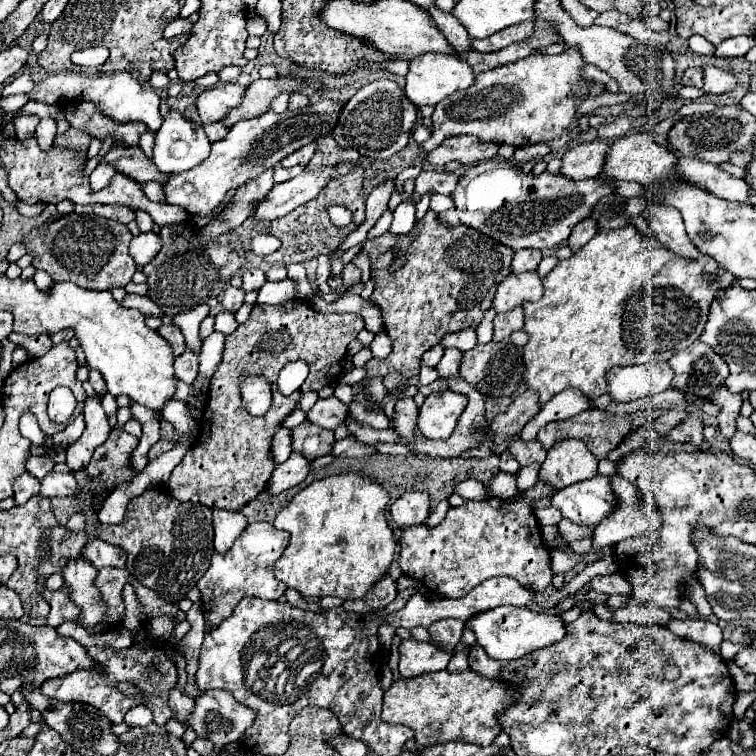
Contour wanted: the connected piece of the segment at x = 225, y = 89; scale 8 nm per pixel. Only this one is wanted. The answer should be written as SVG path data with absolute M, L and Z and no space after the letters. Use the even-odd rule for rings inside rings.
M232 82L204 90L196 102L202 124L222 120L222 116L228 110L236 108L242 102L242 96L244 96L244 88L240 84L232 84Z

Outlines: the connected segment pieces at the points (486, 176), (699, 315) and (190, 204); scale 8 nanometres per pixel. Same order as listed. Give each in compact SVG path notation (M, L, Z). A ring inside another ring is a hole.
M492 158L470 166L460 176L456 190L450 194L454 204L446 212L438 214L438 222L446 226L464 224L504 246L510 246L512 250L544 250L564 242L570 236L572 228L590 216L596 202L614 190L614 184L604 182L600 176L582 182L566 180L562 174L550 172L534 176L532 172L522 172L508 160Z
M636 226L596 232L586 246L570 258L560 260L554 272L544 278L542 300L522 304L526 312L524 330L530 336L524 346L524 382L540 394L540 404L546 404L554 394L566 388L580 388L588 398L602 396L608 392L606 372L610 368L644 364L648 360L666 362L670 356L696 342L704 332L716 290L726 290L734 282L736 276L720 268L710 256L688 260L672 254L656 238L638 232Z
M324 98L308 104L302 110L292 110L292 112L286 110L282 114L264 112L262 116L240 120L230 128L224 140L212 144L212 154L208 160L204 160L198 168L192 168L190 172L170 176L170 182L164 186L166 200L170 204L182 206L186 212L196 216L212 214L232 186L234 188L242 186L250 176L258 176L266 168L276 166L282 158L286 158L294 150L318 140L320 136L332 134L342 114L342 106L344 102L340 100L334 104L330 98Z

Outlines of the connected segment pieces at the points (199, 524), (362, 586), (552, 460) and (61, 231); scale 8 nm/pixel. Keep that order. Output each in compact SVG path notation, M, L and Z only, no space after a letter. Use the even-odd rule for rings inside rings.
M152 484L144 494L132 498L126 506L122 524L102 526L97 521L96 536L108 544L120 546L128 554L126 570L146 588L154 590L162 600L178 604L196 586L210 566L212 546L212 510L202 504L176 500L166 484ZM176 526L176 538L174 538Z
M344 472L314 480L300 490L274 520L274 528L290 532L290 546L274 564L274 576L288 588L298 590L302 596L338 596L342 600L366 596L370 586L374 586L374 582L388 572L394 558L396 540L386 520L388 502L390 494L362 472Z
M564 440L548 452L540 478L558 492L570 484L594 478L596 466L598 460L586 446L580 444L580 440Z
M70 214L54 220L48 226L38 226L22 238L26 252L34 258L36 270L46 270L54 282L74 282L86 290L110 290L126 286L136 264L128 254L130 230L114 220L102 220L100 216Z

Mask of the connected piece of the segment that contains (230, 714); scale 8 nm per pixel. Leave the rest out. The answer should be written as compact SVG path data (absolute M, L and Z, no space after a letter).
M208 690L196 698L194 712L188 716L190 728L208 738L214 750L220 752L230 742L236 742L254 722L254 712L238 704L226 690Z

